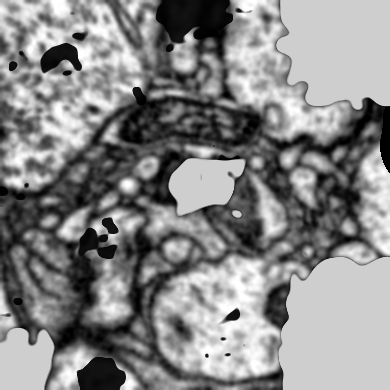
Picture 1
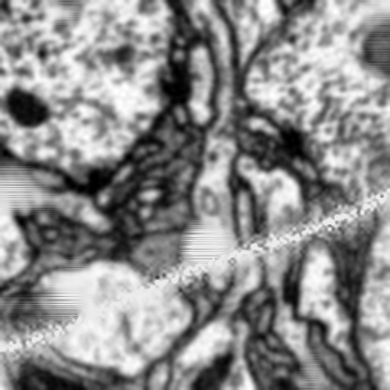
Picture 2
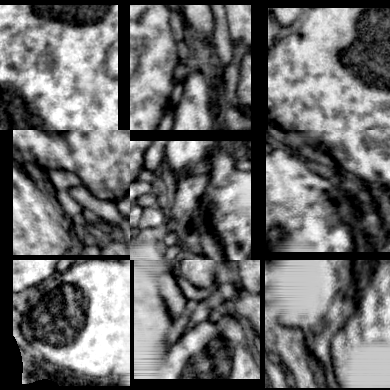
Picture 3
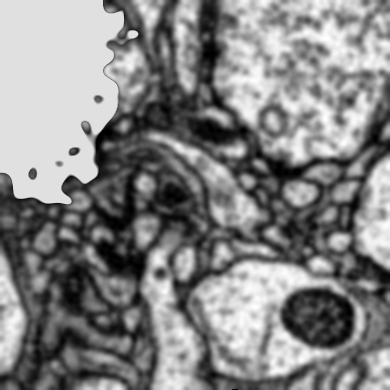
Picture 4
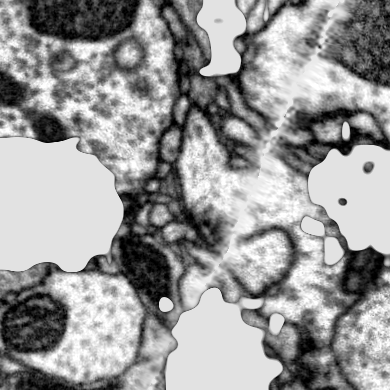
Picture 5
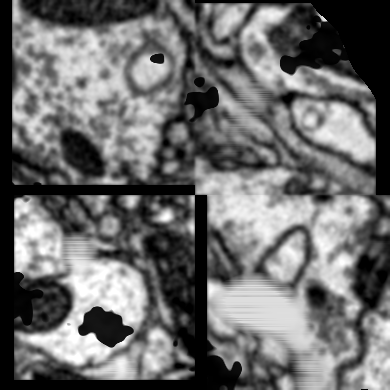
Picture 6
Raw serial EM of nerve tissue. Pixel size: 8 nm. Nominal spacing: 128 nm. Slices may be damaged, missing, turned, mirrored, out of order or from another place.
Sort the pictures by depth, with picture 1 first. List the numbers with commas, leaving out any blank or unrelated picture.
1, 4, 2, 3, 5, 6

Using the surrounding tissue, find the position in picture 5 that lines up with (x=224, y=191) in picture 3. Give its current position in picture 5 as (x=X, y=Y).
(x=231, y=189)

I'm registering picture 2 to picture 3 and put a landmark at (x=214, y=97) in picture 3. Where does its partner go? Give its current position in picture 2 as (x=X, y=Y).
(x=224, y=95)

